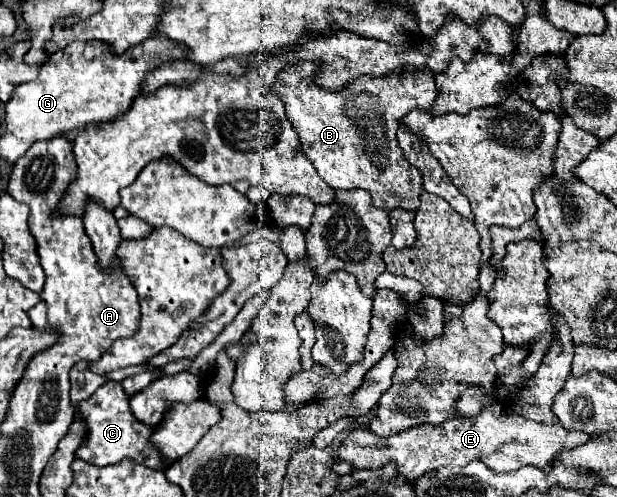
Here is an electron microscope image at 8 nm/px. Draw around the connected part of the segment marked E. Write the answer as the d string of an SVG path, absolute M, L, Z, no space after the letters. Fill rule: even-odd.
M494 403L494 407L486 407L486 411L480 411L476 417L448 419L442 425L418 425L418 427L410 427L406 431L400 431L398 435L392 435L388 439L382 439L368 429L354 429L344 439L344 445L338 449L338 455L340 455L340 459L346 459L348 463L352 463L358 469L378 469L378 467L384 467L386 463L394 463L402 477L414 481L414 479L422 477L426 471L434 471L444 465L466 467L472 461L482 461L482 463L486 463L486 467L490 467L496 473L508 473L508 471L512 473L524 465L532 465L542 471L550 471L550 467L554 467L554 459L558 453L562 453L564 449L574 449L582 443L588 443L590 439L592 439L590 435L578 433L578 431L566 431L562 425L544 425L544 423L536 423L536 421L526 421L524 417L516 415L516 411L510 405Z

